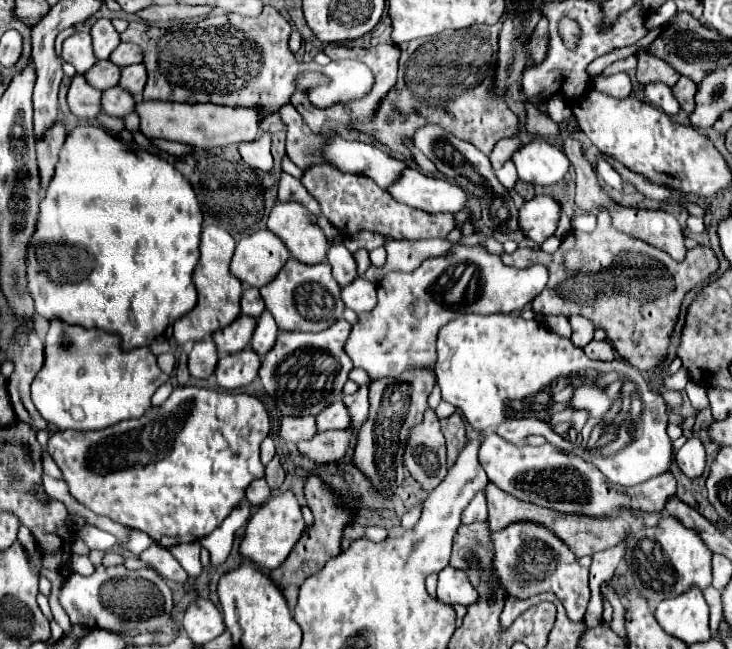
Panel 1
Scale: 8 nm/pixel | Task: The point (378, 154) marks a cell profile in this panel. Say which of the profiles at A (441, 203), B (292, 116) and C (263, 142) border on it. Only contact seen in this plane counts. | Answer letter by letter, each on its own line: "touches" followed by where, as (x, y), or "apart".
A: touches (399, 178)
B: touches (325, 146)
C: apart

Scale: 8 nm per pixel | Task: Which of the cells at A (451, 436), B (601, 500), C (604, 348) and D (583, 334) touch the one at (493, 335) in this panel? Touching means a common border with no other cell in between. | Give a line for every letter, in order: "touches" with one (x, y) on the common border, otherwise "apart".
A: touches (462, 416)
B: touches (504, 439)
C: touches (595, 358)
D: touches (575, 344)

